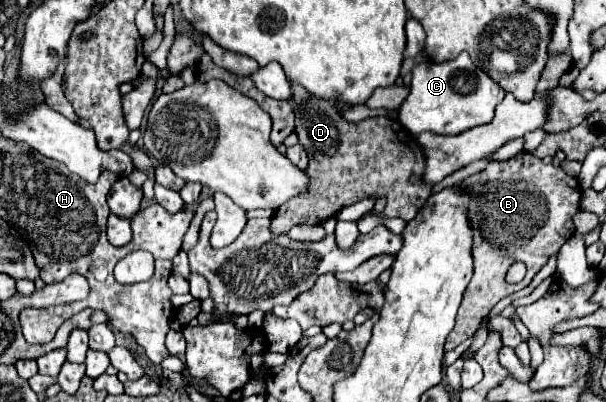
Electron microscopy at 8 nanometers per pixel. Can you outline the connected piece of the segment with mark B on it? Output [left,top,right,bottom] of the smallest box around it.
[445,152,581,350]

